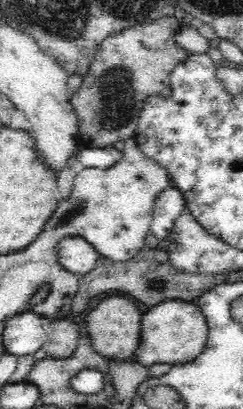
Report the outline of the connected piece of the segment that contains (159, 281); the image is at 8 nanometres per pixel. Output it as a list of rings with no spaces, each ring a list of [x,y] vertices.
[[[148,245],[125,262],[115,262],[103,256],[99,256],[96,265],[87,273],[76,275],[77,291],[72,300],[72,313],[79,314],[87,308],[87,304],[94,296],[103,292],[117,291],[130,294],[148,306],[154,307],[156,304],[166,300],[182,300],[187,303],[196,303],[198,298],[205,291],[210,291],[217,285],[225,282],[226,275],[193,275],[179,273],[167,259],[167,253],[163,249],[151,249]]]

